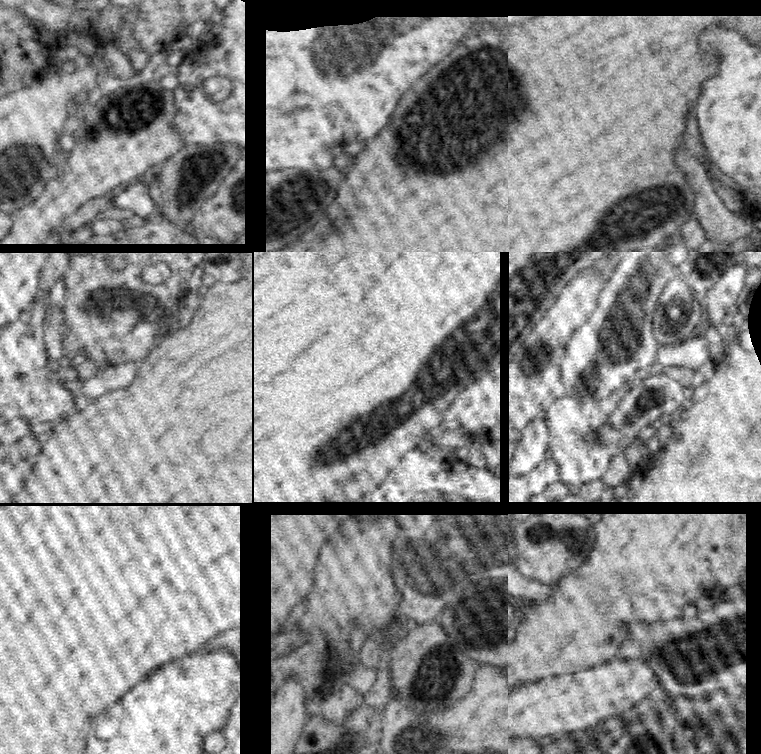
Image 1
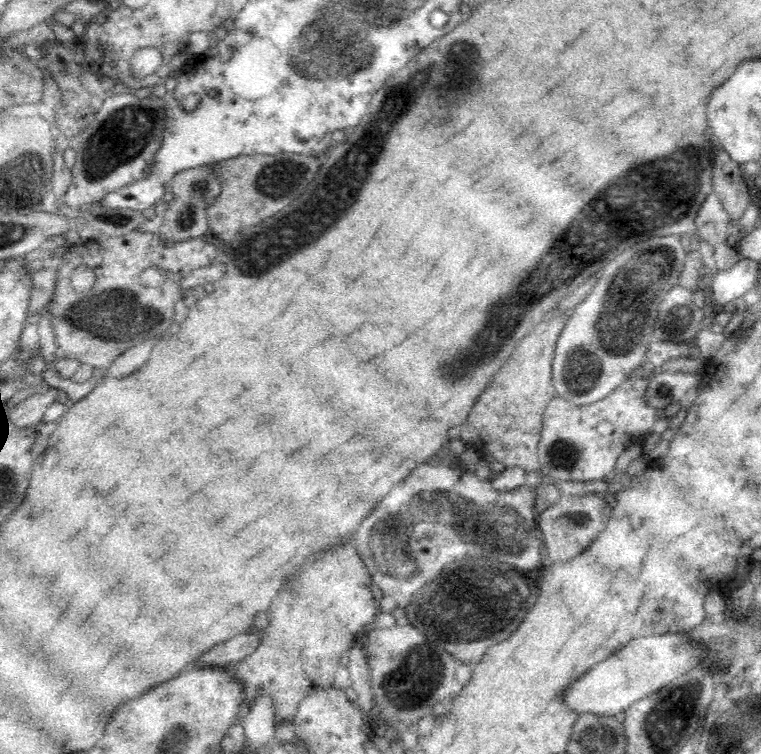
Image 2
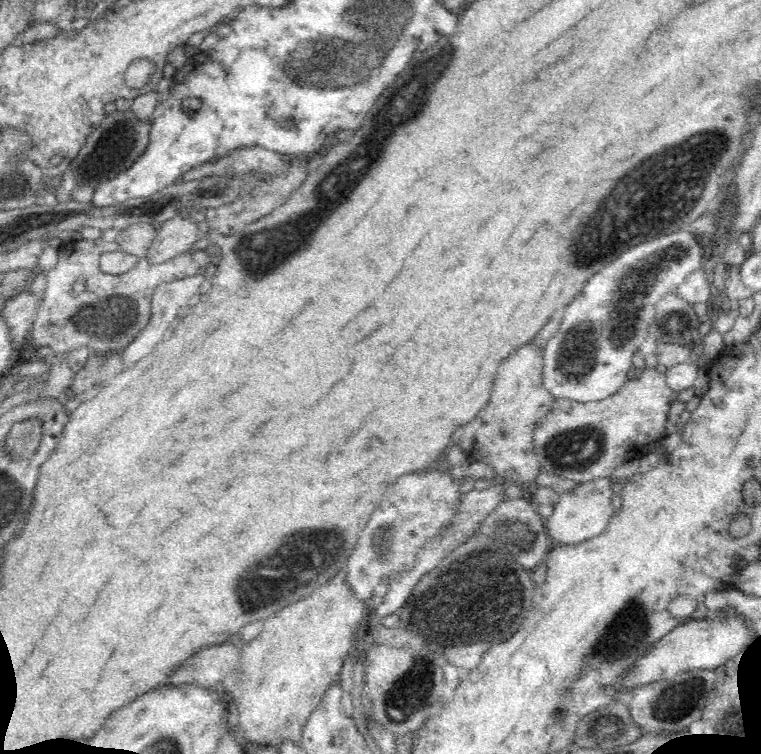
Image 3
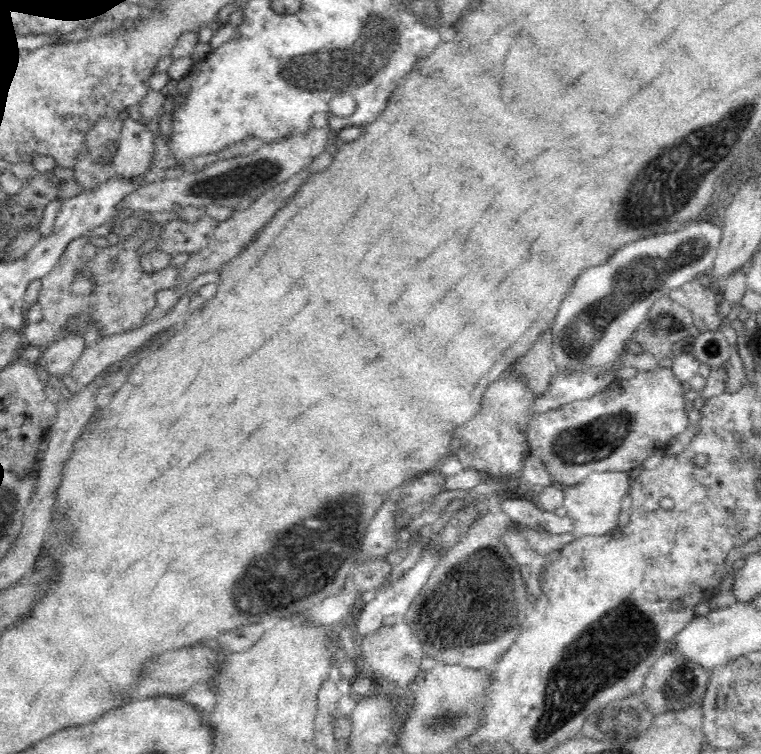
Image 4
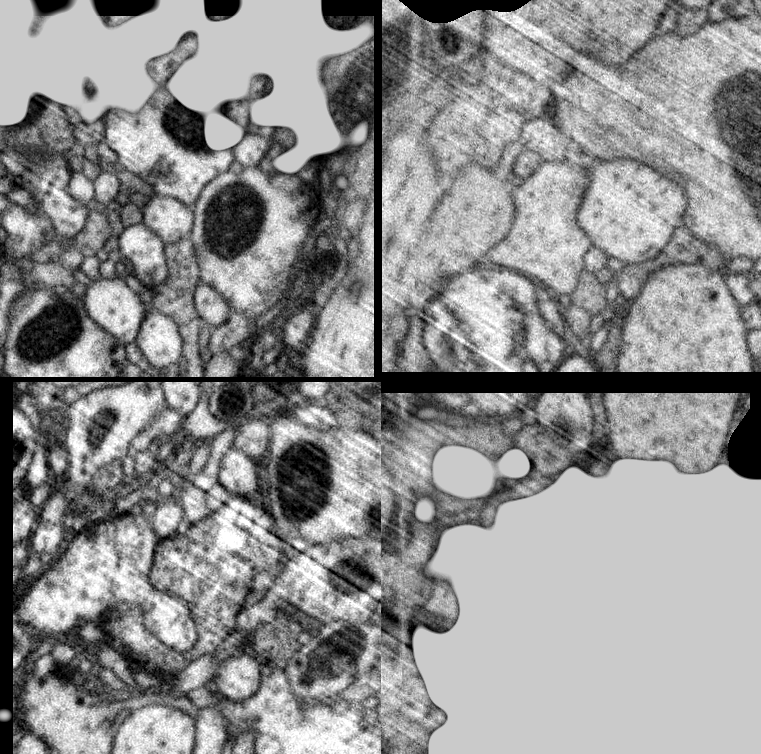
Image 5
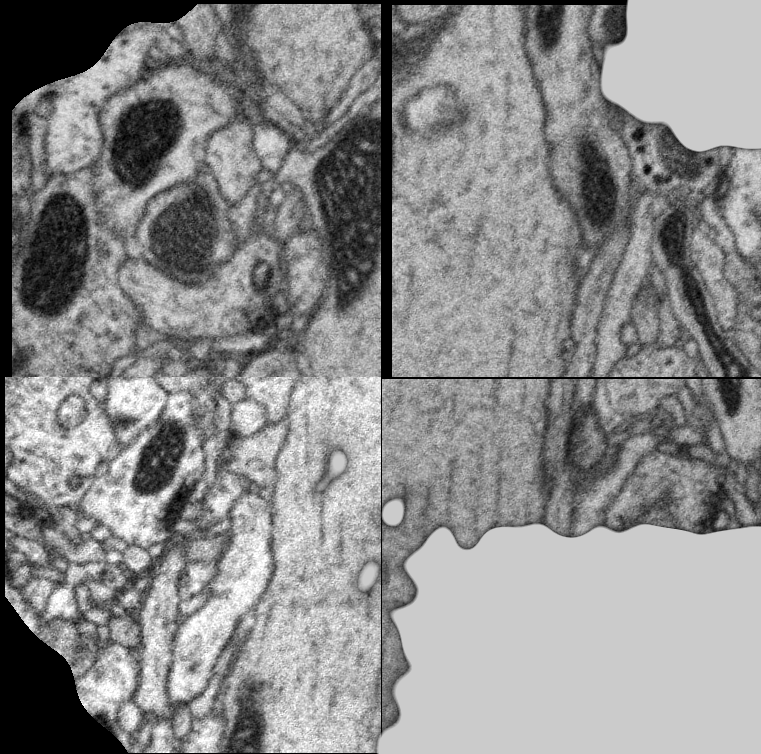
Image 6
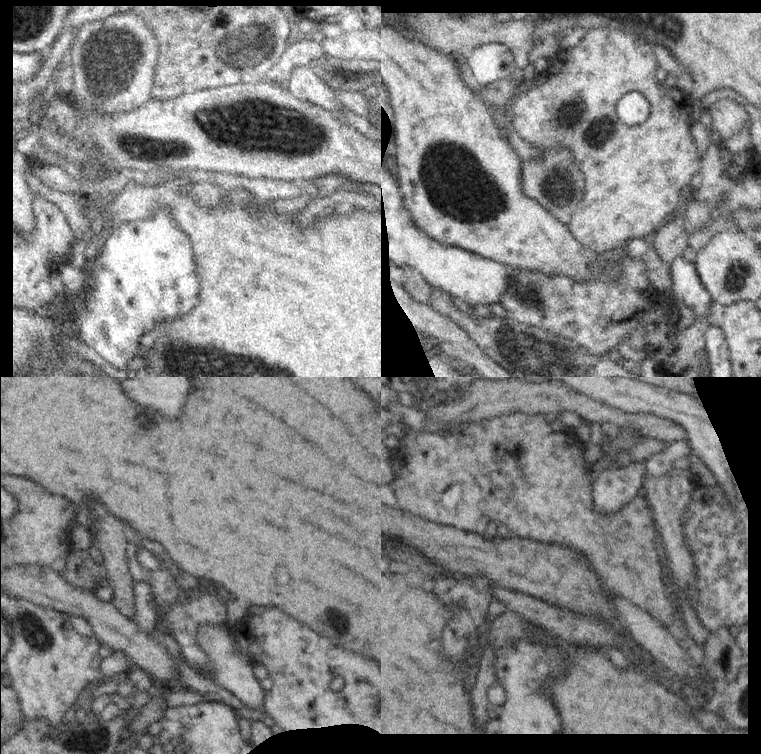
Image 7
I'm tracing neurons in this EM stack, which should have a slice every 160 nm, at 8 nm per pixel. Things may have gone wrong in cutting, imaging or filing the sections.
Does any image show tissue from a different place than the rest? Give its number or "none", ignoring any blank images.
5

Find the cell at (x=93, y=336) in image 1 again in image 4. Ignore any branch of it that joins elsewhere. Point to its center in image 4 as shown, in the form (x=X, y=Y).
(x=124, y=297)

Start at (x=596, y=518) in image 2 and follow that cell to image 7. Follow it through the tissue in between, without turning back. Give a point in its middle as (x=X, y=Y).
(x=731, y=268)

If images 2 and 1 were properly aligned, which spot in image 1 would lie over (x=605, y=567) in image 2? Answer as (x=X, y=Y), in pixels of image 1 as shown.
(x=589, y=578)

